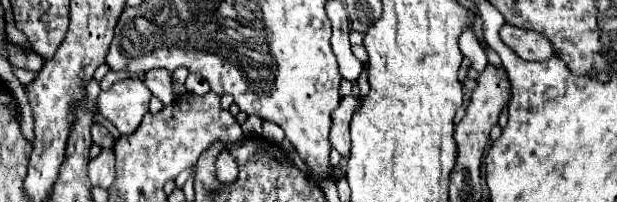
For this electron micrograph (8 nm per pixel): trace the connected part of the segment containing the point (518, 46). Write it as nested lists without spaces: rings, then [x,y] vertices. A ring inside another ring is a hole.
[[[505,23],[501,29],[501,39],[525,61],[543,61],[553,55],[549,39],[533,31],[525,31],[525,29]]]

